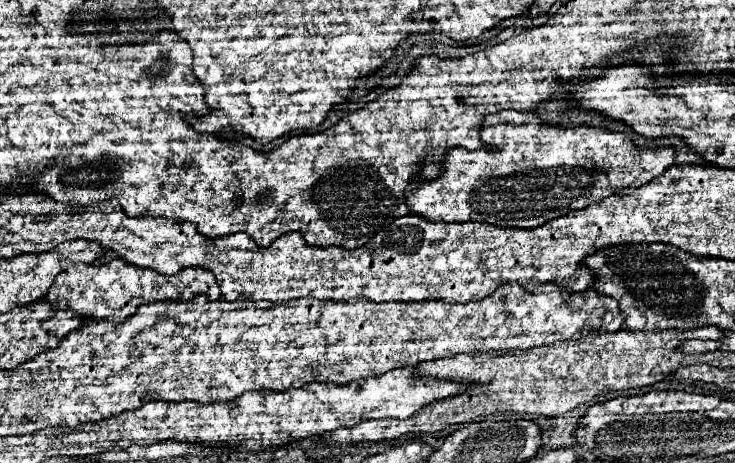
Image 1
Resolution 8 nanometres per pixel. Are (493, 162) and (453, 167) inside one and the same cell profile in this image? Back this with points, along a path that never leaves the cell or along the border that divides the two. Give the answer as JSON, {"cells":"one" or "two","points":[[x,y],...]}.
{"cells":"one","points":[[482,159],[477,167]]}

